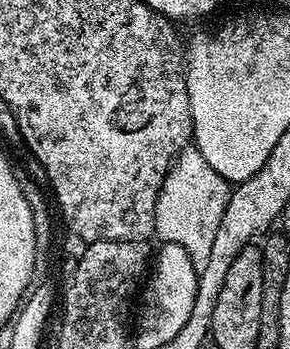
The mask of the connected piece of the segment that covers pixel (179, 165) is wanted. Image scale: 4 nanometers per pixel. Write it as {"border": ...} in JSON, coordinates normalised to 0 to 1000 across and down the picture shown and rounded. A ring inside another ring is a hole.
{"border":[[[666,415],[621,433],[597,464],[541,564],[531,599],[531,650],[538,682],[562,696],[617,699],[666,748],[669,777],[707,777],[734,713],[748,653],[772,619],[776,587],[797,550],[793,521],[762,507],[707,450]]]}

